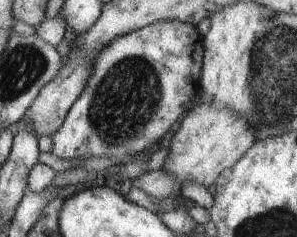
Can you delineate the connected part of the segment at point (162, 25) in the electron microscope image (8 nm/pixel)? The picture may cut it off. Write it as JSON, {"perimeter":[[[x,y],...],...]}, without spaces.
{"perimeter":[[[165,19],[148,24],[137,31],[113,39],[95,59],[89,81],[73,107],[65,116],[63,125],[51,136],[51,153],[59,159],[81,157],[135,157],[146,149],[155,149],[173,124],[195,106],[194,98],[200,93],[199,77],[203,57],[202,35],[197,27],[181,20]]]}

